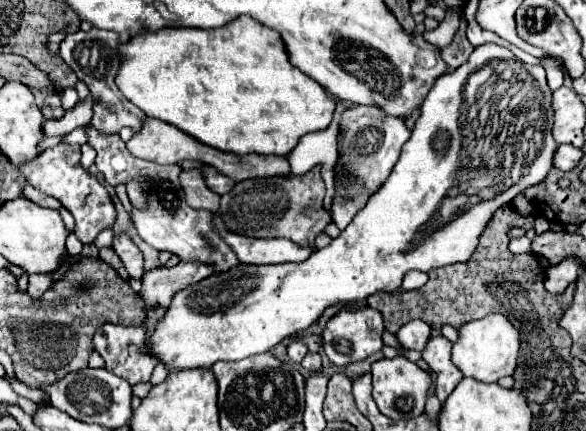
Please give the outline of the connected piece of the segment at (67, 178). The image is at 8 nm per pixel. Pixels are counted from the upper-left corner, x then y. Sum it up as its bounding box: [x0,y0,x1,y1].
[19,143,115,243]

